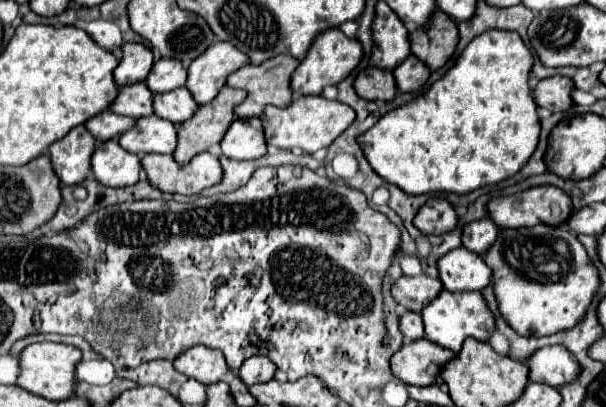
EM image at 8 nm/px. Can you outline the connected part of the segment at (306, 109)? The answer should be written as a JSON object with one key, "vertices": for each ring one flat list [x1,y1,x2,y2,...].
{"vertices":[[299,97,293,99,289,107,265,107,265,113,261,117,265,139,269,145,275,145,279,149,295,149,301,147,305,153,315,153,323,147,329,147,355,119,355,111,341,103,341,101,329,101,325,97]]}

